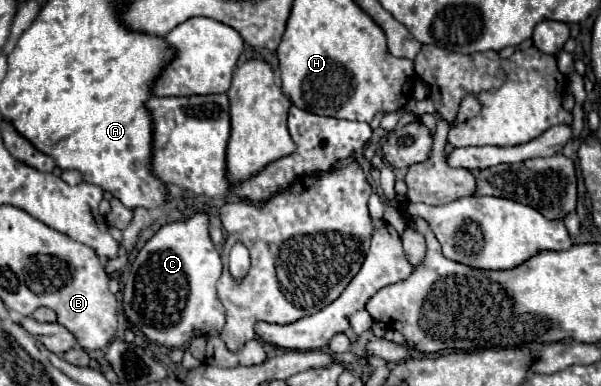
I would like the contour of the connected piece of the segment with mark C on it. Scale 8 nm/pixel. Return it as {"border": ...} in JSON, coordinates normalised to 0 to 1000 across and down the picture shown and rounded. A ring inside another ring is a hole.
{"border":[[[329,547],[306,573],[286,573],[266,588],[266,598],[233,645],[226,676],[216,692],[213,728],[206,738],[206,806],[213,837],[233,852],[246,878],[256,878],[276,899],[303,899],[319,873],[343,868],[349,858],[369,858],[376,832],[373,790],[359,764],[359,728],[366,723],[366,655],[356,645],[356,630],[346,604],[349,573],[346,552]]]}

